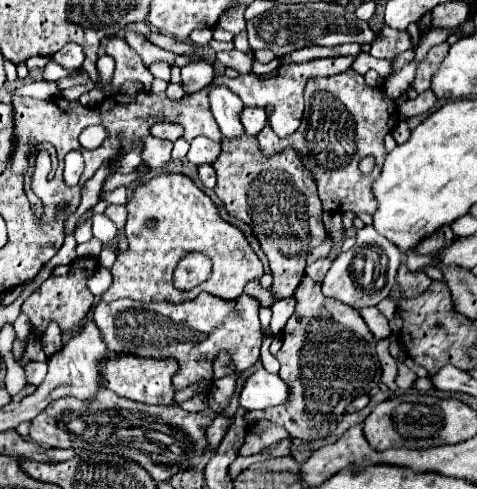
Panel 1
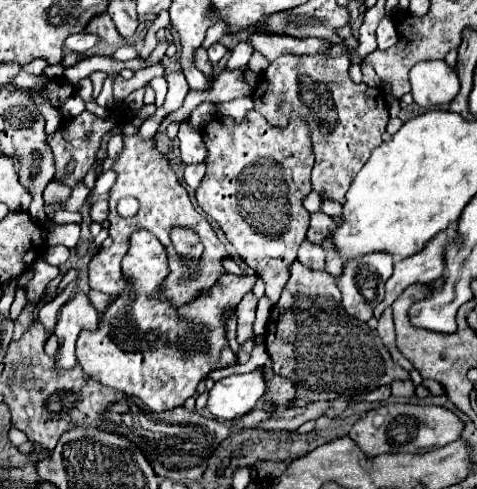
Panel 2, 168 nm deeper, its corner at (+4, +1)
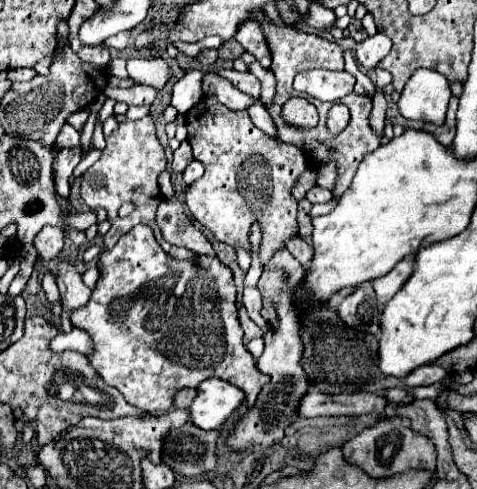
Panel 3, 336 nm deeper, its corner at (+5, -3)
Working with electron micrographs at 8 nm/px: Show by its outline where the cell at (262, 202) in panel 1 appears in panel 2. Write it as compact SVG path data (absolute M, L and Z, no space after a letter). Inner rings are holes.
M216 112L210 122L200 128L206 144L206 176L196 188L198 206L218 222L228 242L236 248L238 256L266 282L266 296L274 304L288 280L288 264L296 260L296 252L306 238L310 212L302 206L302 198L312 190L310 172L314 166L314 152L310 140L310 128L298 114L288 116L288 126L270 126L258 112L248 112L242 122L234 122L230 116Z

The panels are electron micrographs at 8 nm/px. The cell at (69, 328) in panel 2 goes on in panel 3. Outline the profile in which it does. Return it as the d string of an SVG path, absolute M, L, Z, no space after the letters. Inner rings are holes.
M61 264L59 266L59 276L57 276L57 286L61 292L61 330L71 332L71 312L83 308L87 300L91 298L91 290L83 284L81 274L75 270L71 264Z

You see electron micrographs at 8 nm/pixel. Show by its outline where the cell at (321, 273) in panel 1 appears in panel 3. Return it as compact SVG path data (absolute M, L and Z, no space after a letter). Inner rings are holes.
M297 236L297 238L291 238L291 240L287 242L287 250L289 250L303 266L307 266L307 264L311 262L311 256L313 256L311 244L305 242L305 240L301 240L299 236Z

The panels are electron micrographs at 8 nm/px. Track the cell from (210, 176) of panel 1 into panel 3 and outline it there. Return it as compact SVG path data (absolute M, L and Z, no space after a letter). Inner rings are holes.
M193 160L193 162L185 168L185 172L183 172L183 180L185 180L185 184L189 186L189 184L193 184L201 174L203 174L203 164L201 164L199 160Z

